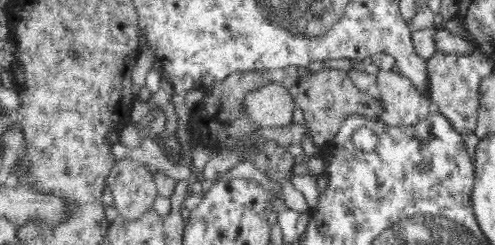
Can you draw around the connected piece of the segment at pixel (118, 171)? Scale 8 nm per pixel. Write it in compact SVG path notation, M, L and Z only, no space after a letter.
M123 157L113 165L108 182L113 206L129 221L139 219L154 207L159 195L153 175L131 157Z

